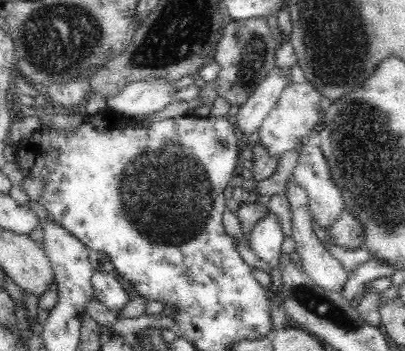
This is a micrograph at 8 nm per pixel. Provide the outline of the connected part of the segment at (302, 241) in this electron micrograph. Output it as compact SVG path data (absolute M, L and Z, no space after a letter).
M290 175L288 181L286 181L286 189L284 189L284 193L282 194L289 203L293 231L292 237L296 242L295 251L298 252L302 264L304 264L302 265L302 270L304 270L305 274L308 275L308 278L313 279L320 288L341 293L348 280L349 273L342 268L342 265L340 265L338 260L330 255L328 250L326 250L327 246L324 245L320 235L317 234L316 228L314 228L313 211L309 206L307 191L297 183L293 178L293 175Z

